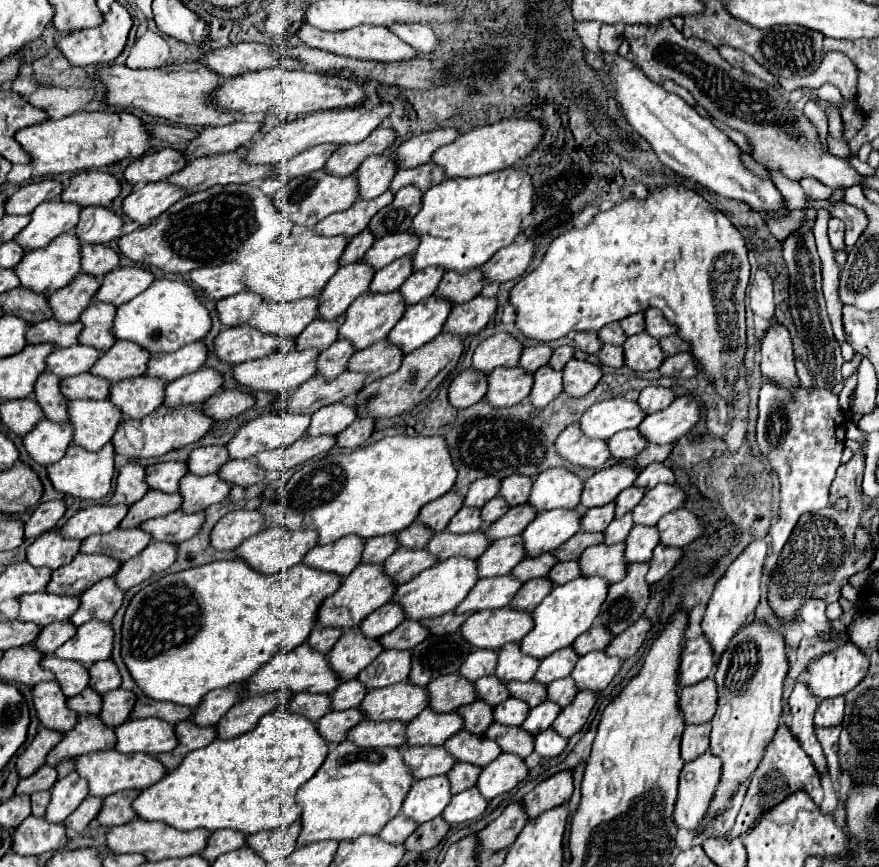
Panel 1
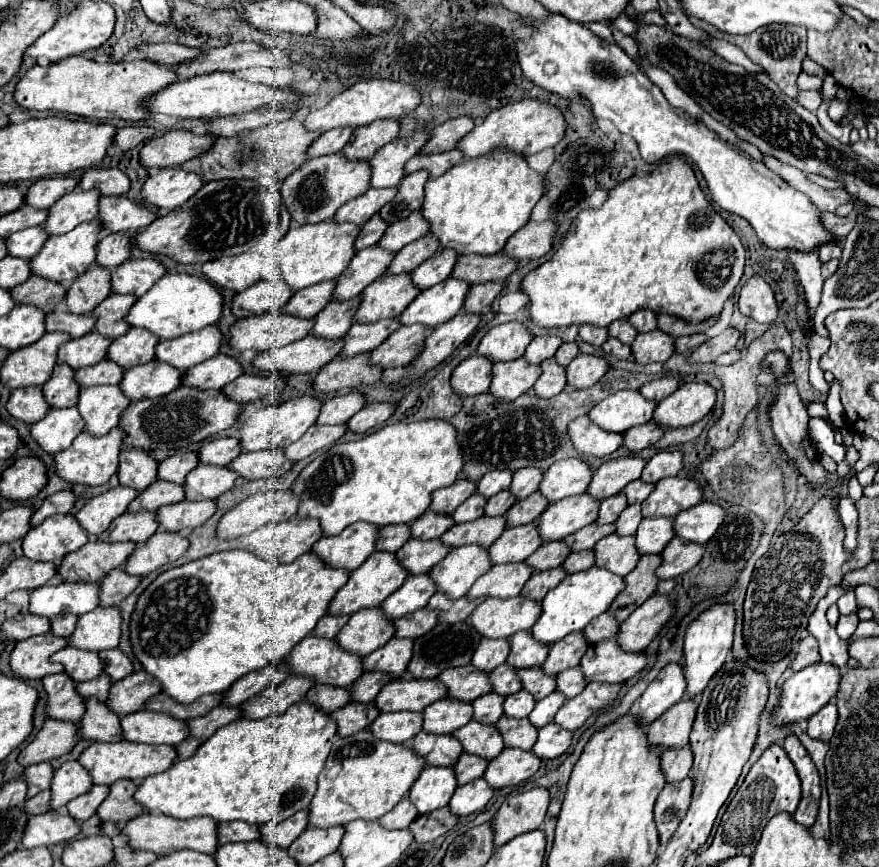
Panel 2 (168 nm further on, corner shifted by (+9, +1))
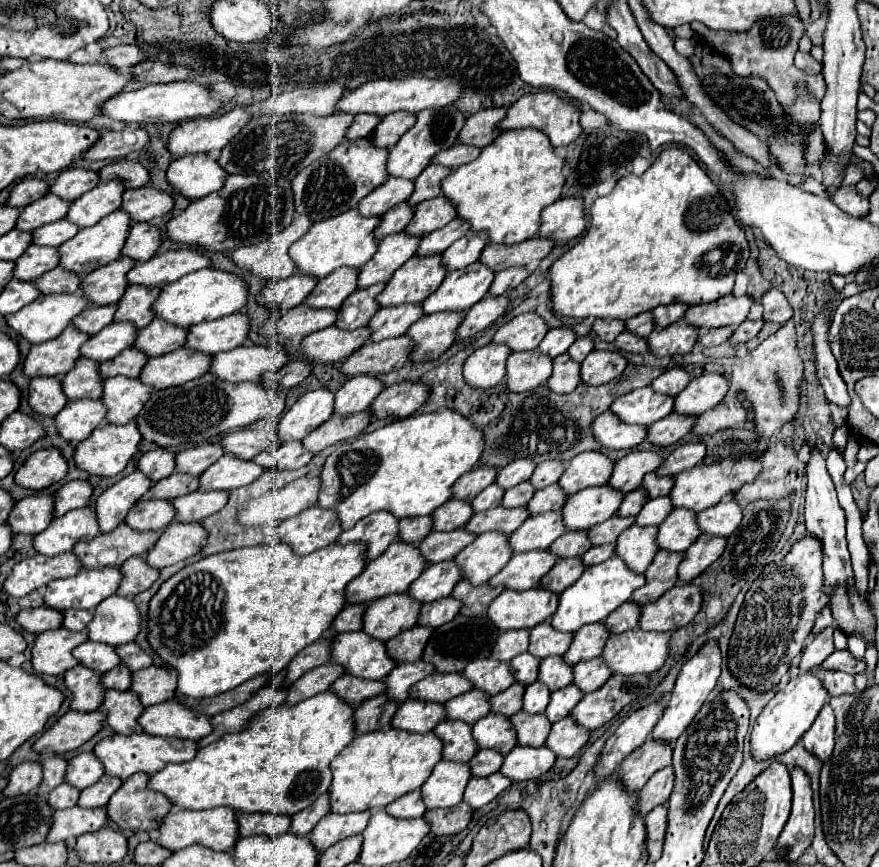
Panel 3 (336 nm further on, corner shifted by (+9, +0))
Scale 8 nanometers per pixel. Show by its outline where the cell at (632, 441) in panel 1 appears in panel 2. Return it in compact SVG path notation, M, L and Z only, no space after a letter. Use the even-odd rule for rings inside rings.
M647 422L643 426L635 426L635 428L629 428L623 436L625 436L625 444L631 452L641 452L643 448L649 448L653 446L661 436L663 436L665 428L661 428L659 424L655 422Z

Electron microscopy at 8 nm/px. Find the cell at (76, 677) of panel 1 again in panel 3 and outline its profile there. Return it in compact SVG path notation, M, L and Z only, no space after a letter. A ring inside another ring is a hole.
M85 641L83 645L73 649L73 657L81 663L87 665L87 669L93 669L95 673L107 673L115 665L119 665L119 657L111 645L105 643L95 643L95 641Z

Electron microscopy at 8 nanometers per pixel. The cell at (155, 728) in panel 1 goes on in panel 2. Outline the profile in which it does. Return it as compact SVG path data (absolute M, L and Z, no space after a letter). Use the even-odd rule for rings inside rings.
M139 710L121 718L125 740L143 744L169 744L177 746L189 736L185 720L177 720L163 712Z

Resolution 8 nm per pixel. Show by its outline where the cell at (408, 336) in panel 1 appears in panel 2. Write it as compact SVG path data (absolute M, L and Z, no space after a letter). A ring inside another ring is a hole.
M449 276L445 282L421 290L415 302L411 302L399 316L399 320L405 326L423 324L433 330L451 320L463 308L469 288L471 284L467 284L465 280Z

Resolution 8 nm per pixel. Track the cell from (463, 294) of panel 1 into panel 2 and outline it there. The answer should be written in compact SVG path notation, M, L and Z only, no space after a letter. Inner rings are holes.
M507 254L461 256L457 260L453 276L463 278L469 284L483 284L483 282L495 282L495 280L503 282L511 272L515 272L517 266L519 266L519 260Z

